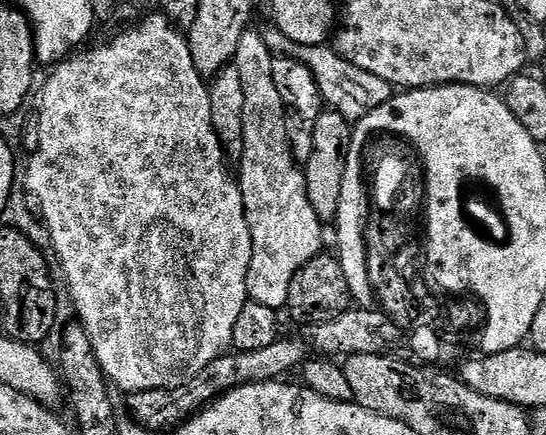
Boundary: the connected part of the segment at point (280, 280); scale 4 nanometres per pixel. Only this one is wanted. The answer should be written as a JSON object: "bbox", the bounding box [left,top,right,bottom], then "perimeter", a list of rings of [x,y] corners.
{"bbox":[233,30,324,309],"perimeter":[[[248,30],[236,46],[233,67],[240,70],[240,83],[244,86],[244,138],[242,155],[236,164],[236,179],[248,218],[249,233],[252,234],[252,262],[248,266],[248,296],[253,303],[272,309],[288,305],[288,294],[296,274],[308,262],[312,262],[323,251],[322,229],[324,224],[318,220],[316,210],[308,198],[306,174],[303,165],[294,158],[290,149],[290,139],[286,129],[286,108],[282,104],[282,88],[276,86],[272,78],[272,66],[276,59],[266,45],[261,31]]]}

